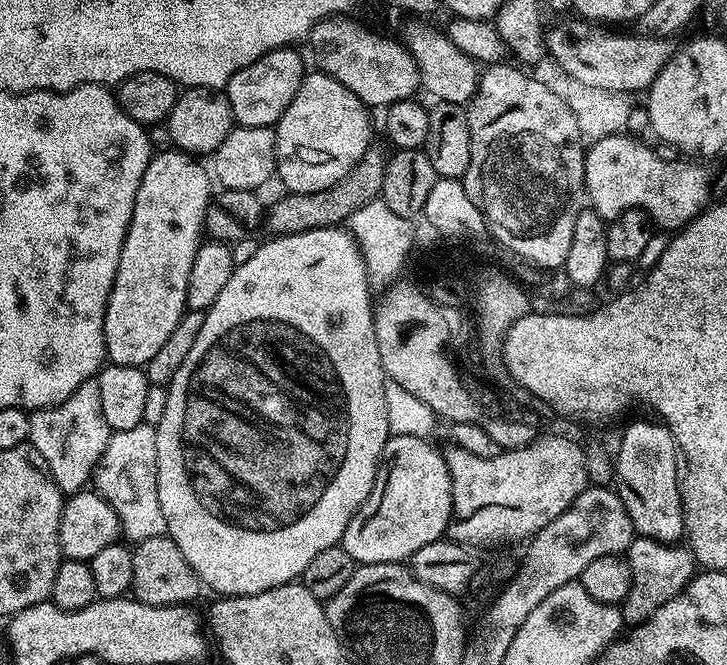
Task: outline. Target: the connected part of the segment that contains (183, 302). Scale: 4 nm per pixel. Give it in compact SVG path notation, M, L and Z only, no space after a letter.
M171 151L149 159L134 198L134 214L104 315L104 350L113 364L146 366L188 308L190 274L206 232L204 219L214 196L214 180L195 155Z

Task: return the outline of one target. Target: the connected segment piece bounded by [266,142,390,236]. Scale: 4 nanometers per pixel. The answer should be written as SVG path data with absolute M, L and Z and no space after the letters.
M369 144L366 154L362 154L350 174L346 174L346 178L342 178L334 186L317 192L288 192L281 200L274 201L266 212L267 227L272 227L276 236L289 236L343 225L354 214L354 210L362 210L367 203L380 196L390 156L387 151L384 153L378 144Z

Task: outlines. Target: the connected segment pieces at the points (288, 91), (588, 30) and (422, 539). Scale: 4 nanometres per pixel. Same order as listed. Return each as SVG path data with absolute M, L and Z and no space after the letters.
M295 47L276 48L267 52L262 58L250 62L242 70L238 70L230 78L226 95L230 102L233 121L241 128L262 126L270 128L282 118L286 106L294 102L294 94L298 94L300 83L305 78L304 60L296 53Z
M583 18L575 19L547 29L546 52L571 78L578 78L583 85L631 94L643 93L652 87L674 51L673 41L668 38L643 34L627 36L624 30L609 30Z
M389 435L388 441L380 455L376 469L374 486L362 502L362 506L354 514L354 518L346 526L342 547L350 558L361 564L399 564L407 561L422 546L430 546L430 542L441 539L452 523L452 478L448 469L448 461L443 451L439 452L434 445L422 437Z

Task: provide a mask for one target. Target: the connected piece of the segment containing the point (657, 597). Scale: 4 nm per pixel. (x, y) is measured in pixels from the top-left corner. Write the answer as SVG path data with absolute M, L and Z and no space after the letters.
M637 535L628 547L626 559L630 566L632 585L630 594L624 599L622 611L624 623L628 626L644 624L659 608L666 606L675 596L683 592L684 587L697 575L696 557L687 547L673 542L663 544L660 540L651 540L648 536Z

